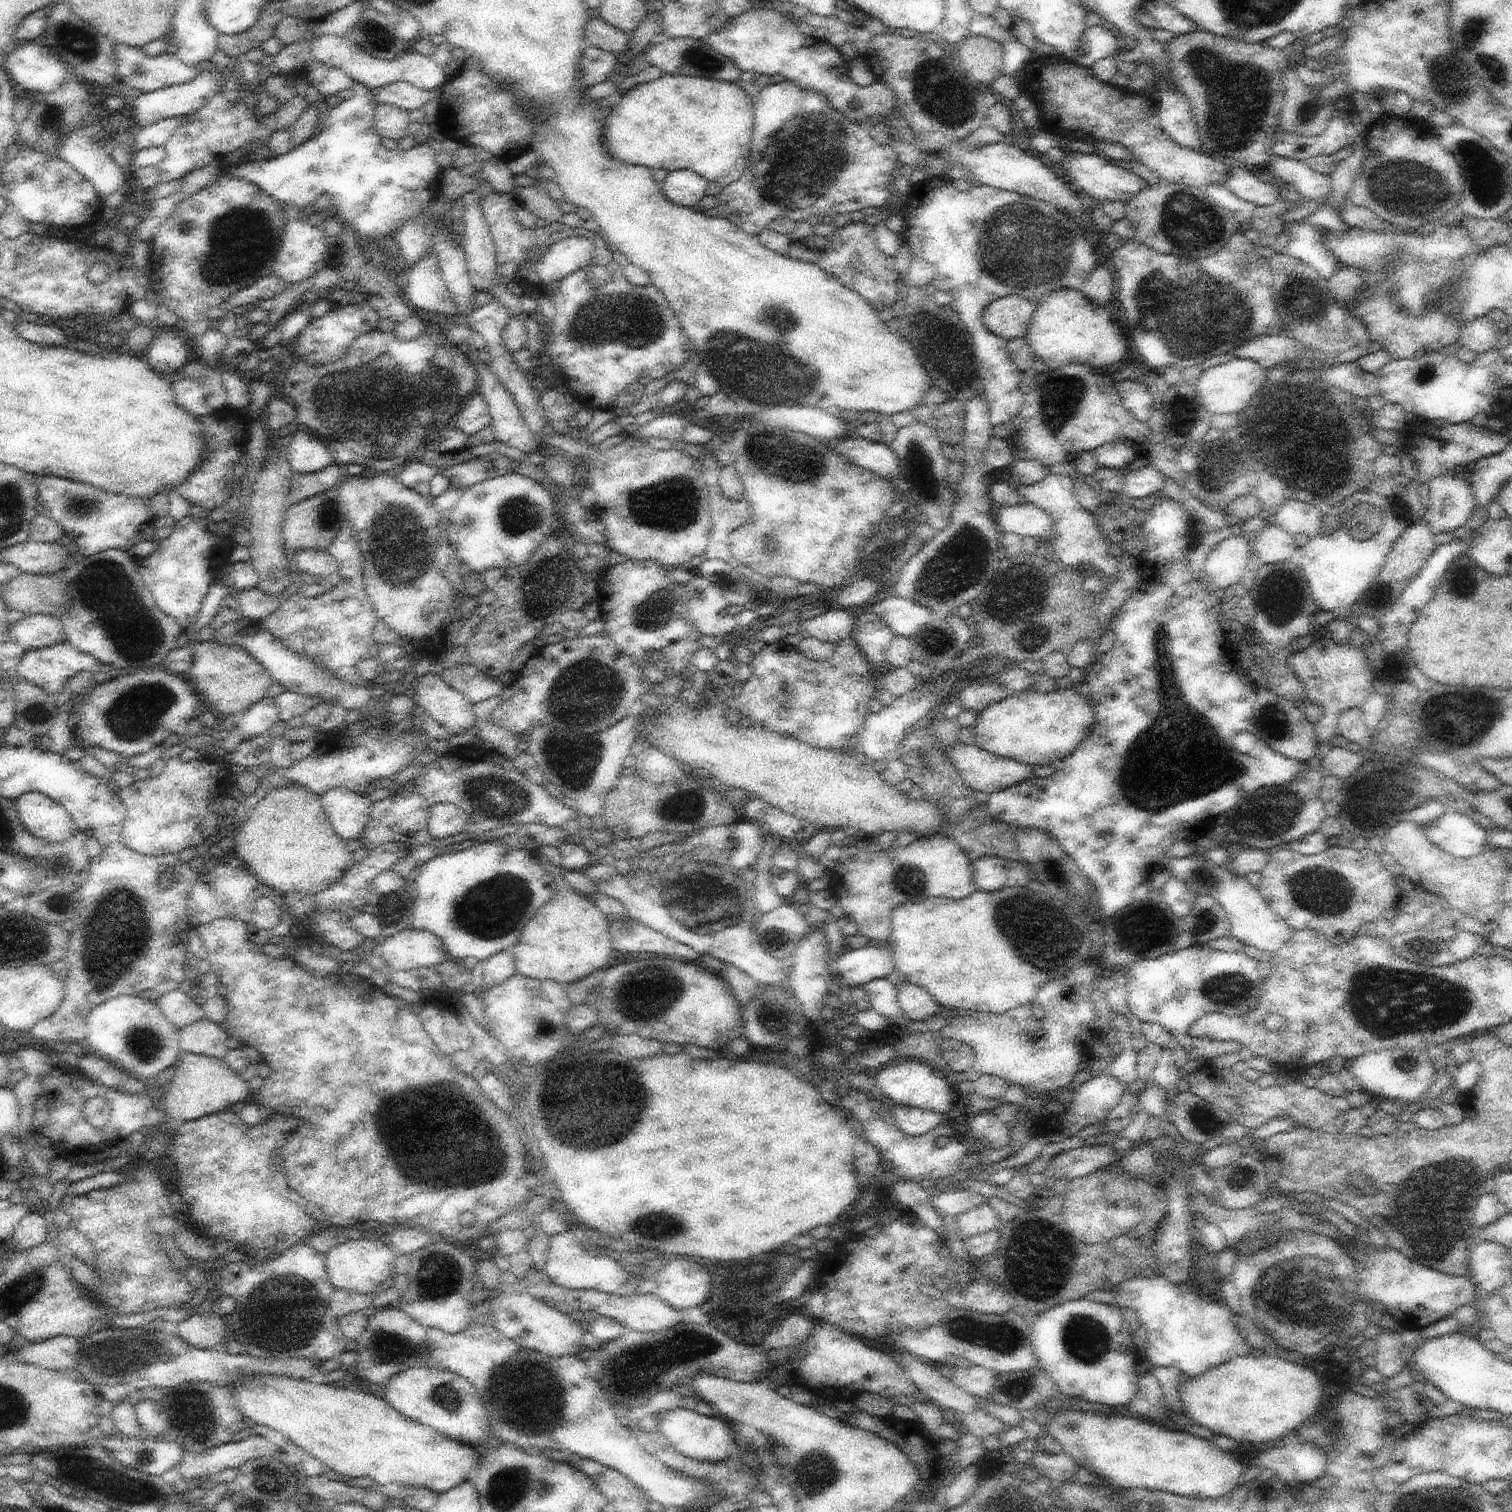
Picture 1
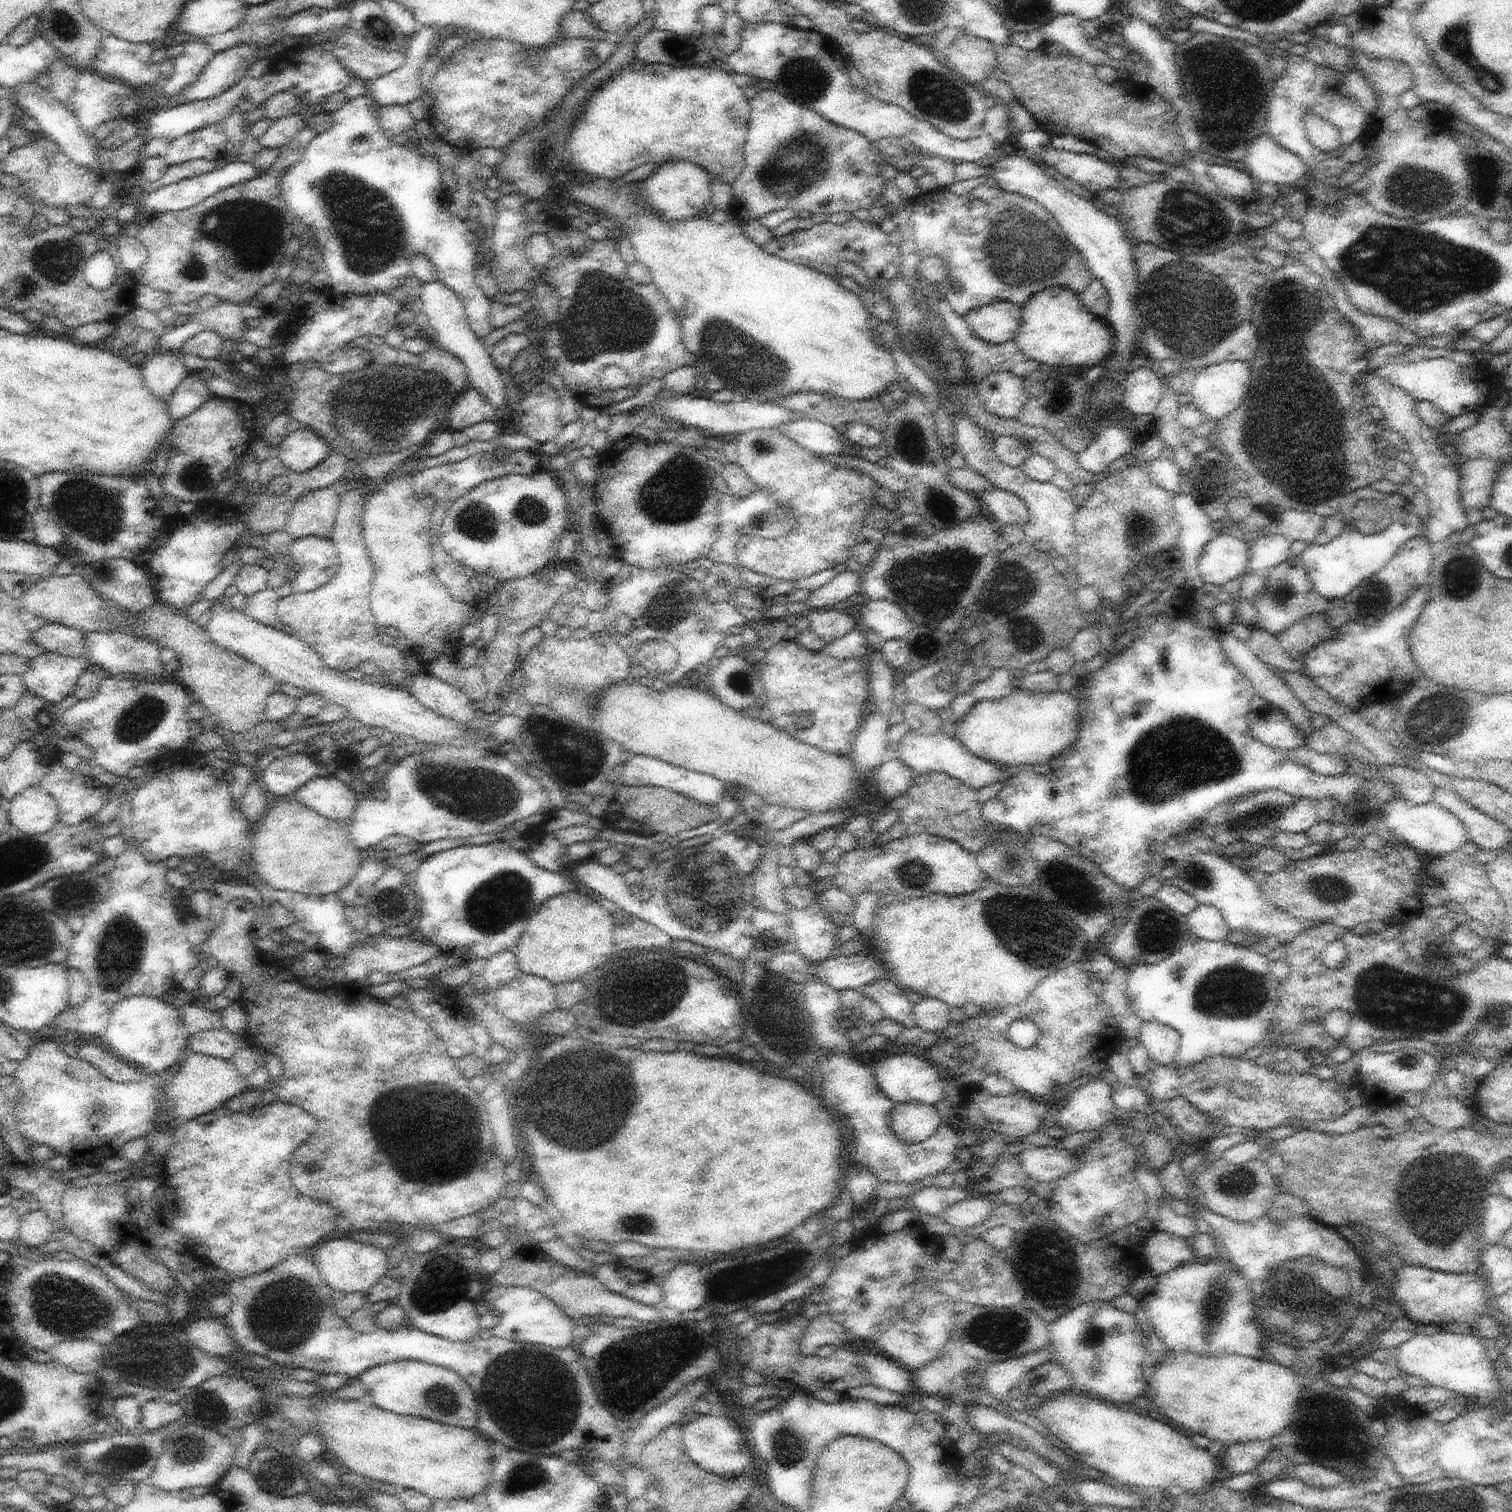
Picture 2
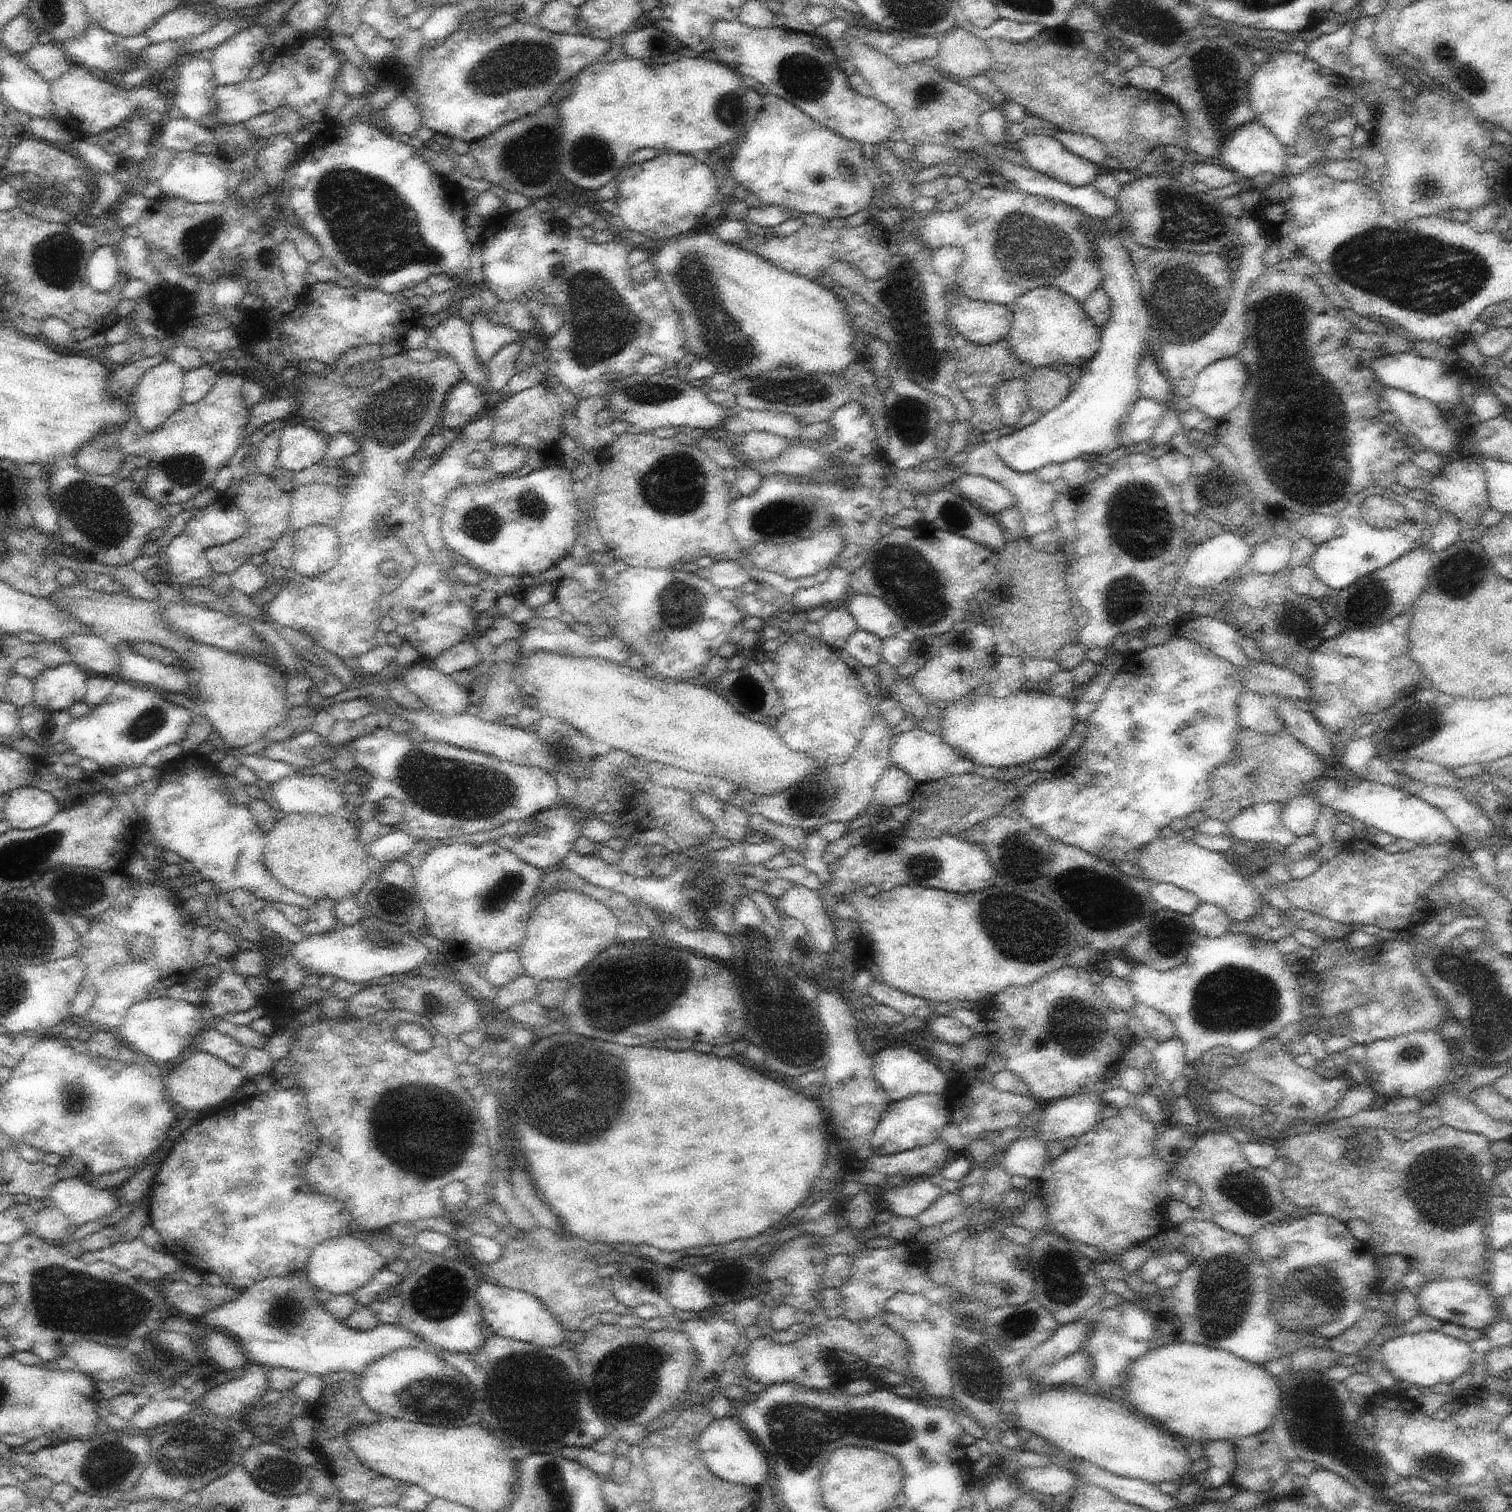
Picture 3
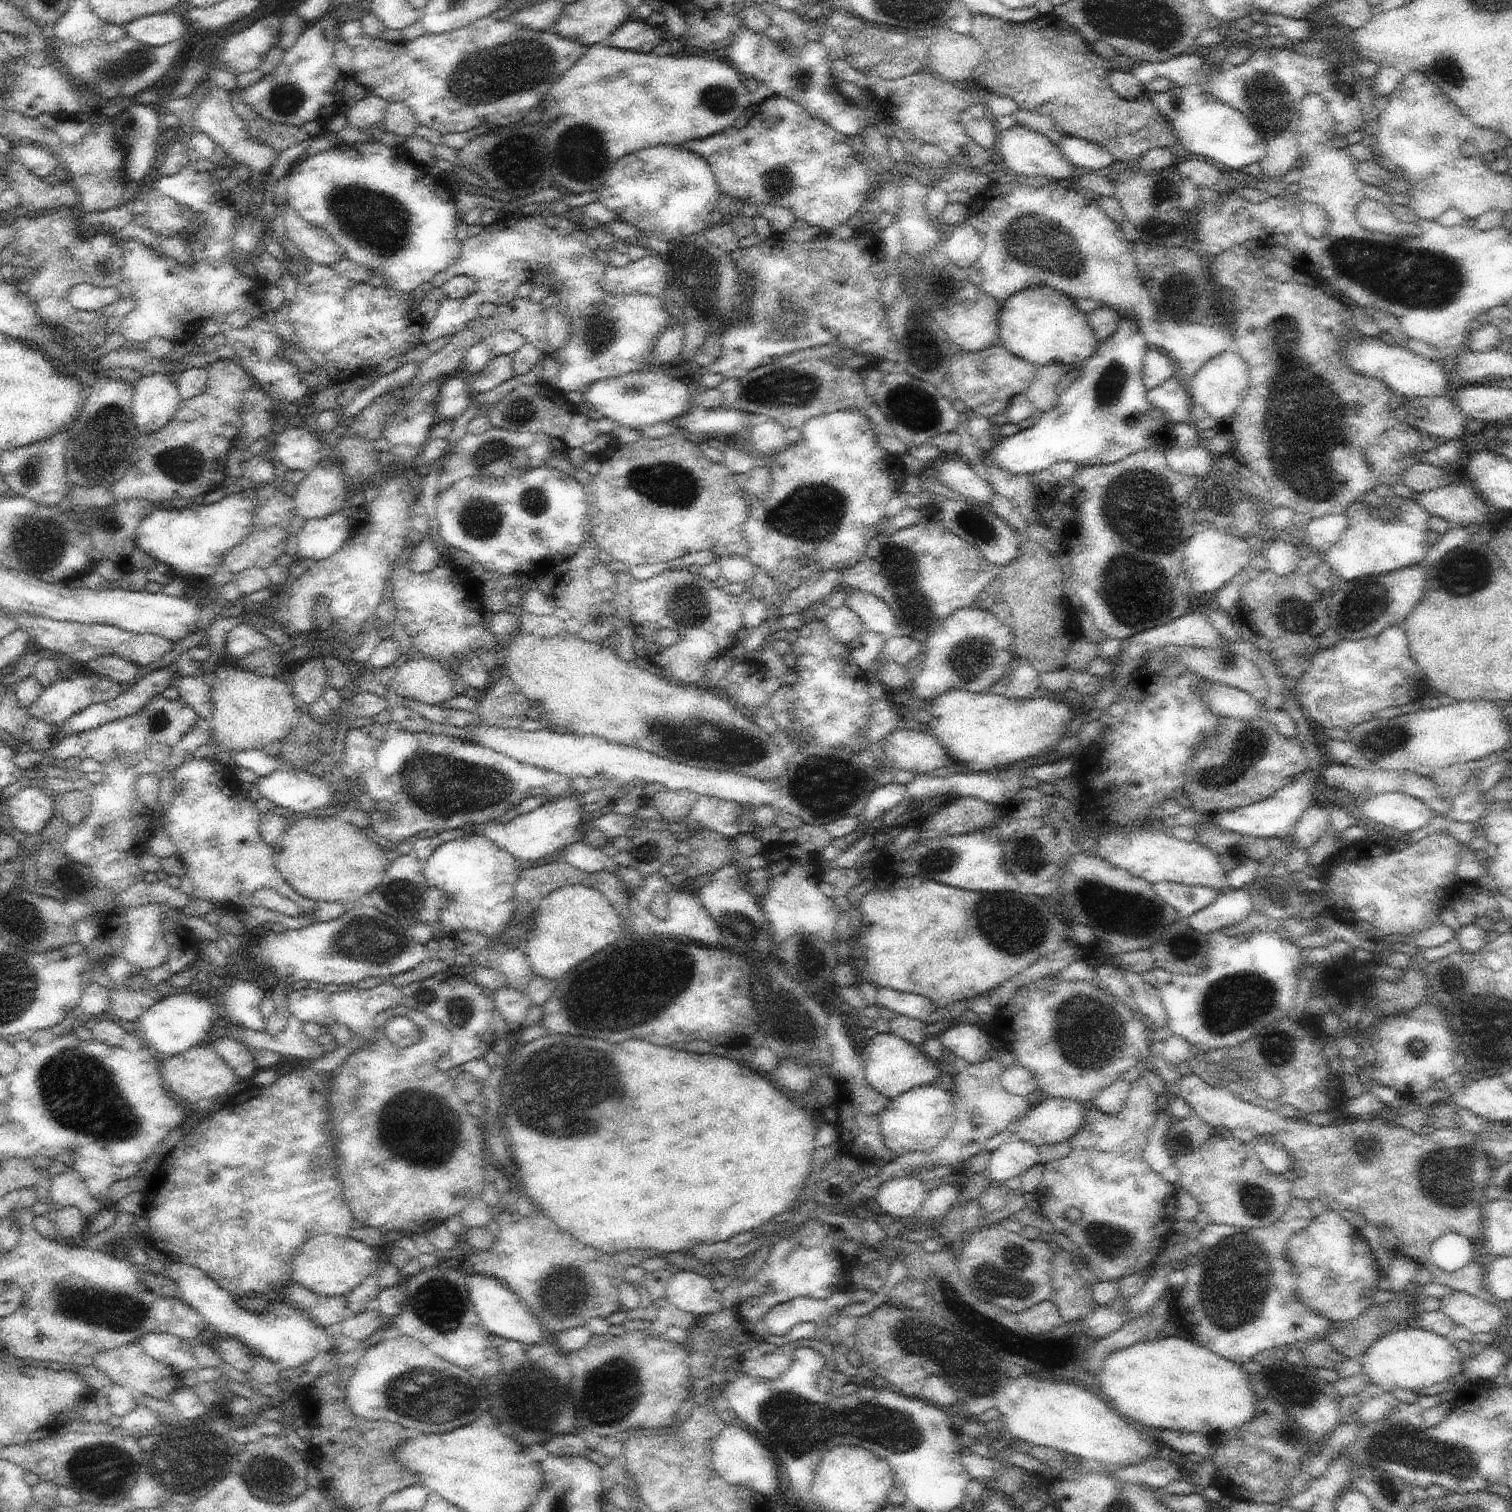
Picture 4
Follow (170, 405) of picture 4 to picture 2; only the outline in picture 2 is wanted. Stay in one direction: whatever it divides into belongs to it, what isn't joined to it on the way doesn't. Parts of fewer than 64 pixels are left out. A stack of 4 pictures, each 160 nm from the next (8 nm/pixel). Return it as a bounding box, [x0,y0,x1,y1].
[142,351,190,403]

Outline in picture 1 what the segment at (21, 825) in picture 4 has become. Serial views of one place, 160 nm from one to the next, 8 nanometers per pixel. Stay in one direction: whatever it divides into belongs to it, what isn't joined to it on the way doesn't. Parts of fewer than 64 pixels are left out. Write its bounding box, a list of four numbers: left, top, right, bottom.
[15,791,79,843]

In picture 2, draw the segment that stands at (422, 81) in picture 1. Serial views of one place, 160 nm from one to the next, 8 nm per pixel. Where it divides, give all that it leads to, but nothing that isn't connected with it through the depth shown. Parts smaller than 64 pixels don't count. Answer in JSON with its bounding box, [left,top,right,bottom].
[334,28,405,84]

